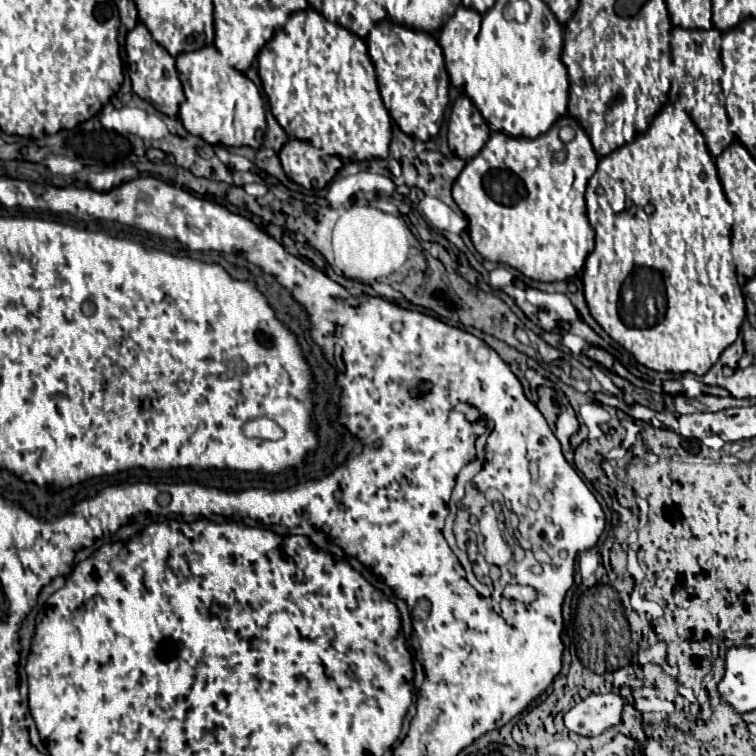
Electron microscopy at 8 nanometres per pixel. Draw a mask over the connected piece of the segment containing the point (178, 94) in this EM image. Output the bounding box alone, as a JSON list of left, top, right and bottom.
[125,23,185,117]

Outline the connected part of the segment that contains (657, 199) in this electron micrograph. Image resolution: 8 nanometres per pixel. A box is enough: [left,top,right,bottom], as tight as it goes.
[583,105,745,375]

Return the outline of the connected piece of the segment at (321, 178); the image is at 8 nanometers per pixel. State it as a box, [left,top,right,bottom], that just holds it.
[279,139,341,189]

